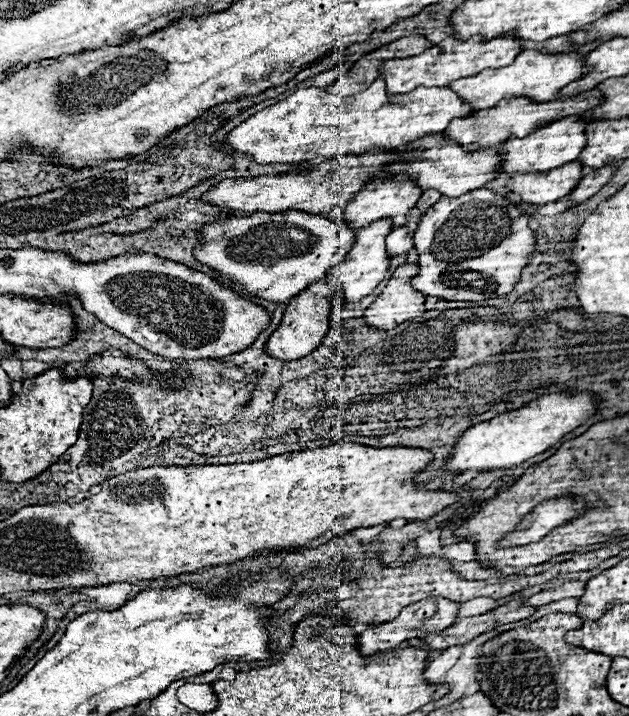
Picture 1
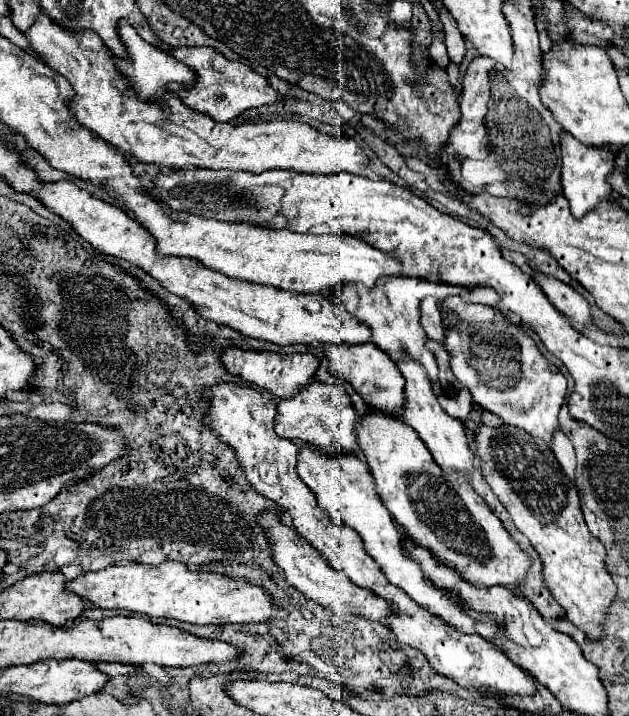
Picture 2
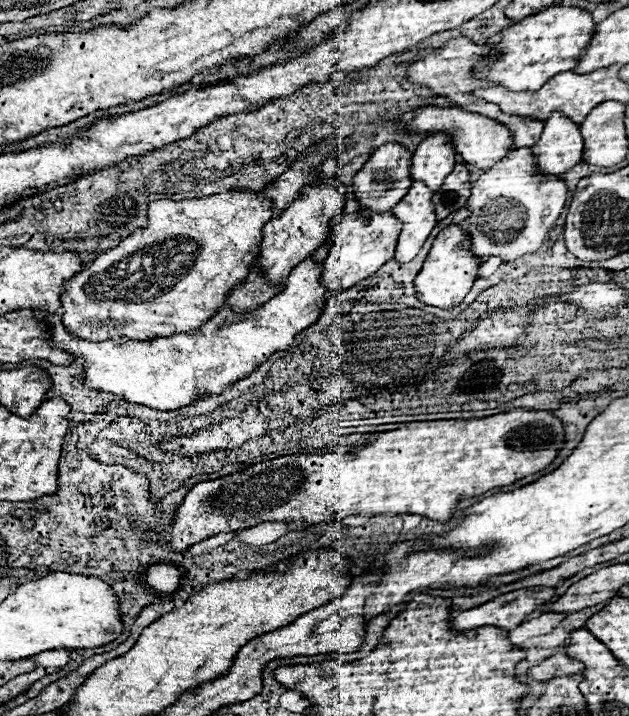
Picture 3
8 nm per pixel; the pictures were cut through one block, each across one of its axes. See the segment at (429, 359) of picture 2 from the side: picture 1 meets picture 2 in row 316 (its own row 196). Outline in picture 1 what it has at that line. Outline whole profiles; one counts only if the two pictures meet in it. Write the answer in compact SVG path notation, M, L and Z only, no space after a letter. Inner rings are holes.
M396 176L396 178L388 178L388 180L374 180L358 196L354 196L346 204L346 208L334 208L330 214L324 214L324 216L346 220L354 228L364 228L366 224L372 224L374 220L390 218L392 226L400 228L402 224L406 224L406 216L416 206L416 202L418 202L418 198L422 194L422 188L418 188L418 184L412 184L412 180L404 180L404 178L406 176Z

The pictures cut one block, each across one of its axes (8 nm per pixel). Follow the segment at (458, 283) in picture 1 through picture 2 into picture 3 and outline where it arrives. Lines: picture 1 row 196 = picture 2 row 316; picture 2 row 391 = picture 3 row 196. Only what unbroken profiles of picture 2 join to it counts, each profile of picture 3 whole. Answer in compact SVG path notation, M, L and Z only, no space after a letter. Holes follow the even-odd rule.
M530 148L510 150L506 158L498 160L472 184L472 194L464 204L464 208L470 212L464 220L464 230L468 232L472 246L470 252L478 258L498 256L502 262L514 262L524 254L534 254L542 246L548 232L556 226L556 220L560 218L566 204L566 192L564 180L556 176L544 176L534 168L534 156Z

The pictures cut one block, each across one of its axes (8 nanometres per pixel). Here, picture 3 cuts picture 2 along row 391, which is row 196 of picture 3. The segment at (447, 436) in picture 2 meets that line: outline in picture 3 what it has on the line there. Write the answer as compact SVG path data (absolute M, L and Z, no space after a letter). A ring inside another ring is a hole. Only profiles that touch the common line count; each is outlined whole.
M412 182L408 194L392 210L392 214L402 222L402 230L394 254L394 260L398 260L400 264L410 262L420 252L432 228L436 226L434 206L430 204L432 194L434 192L430 192L426 184Z

